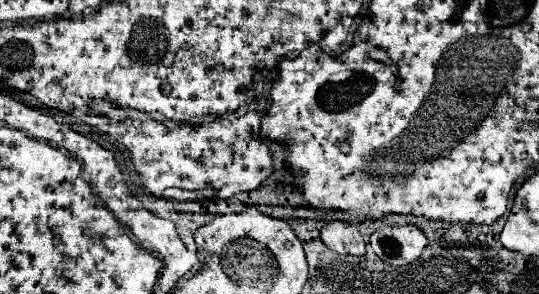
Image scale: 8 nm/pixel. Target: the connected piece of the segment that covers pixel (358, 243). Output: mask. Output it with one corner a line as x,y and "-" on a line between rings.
329,220
321,228
321,240
325,246
339,254
365,254
365,240
355,224
343,220

